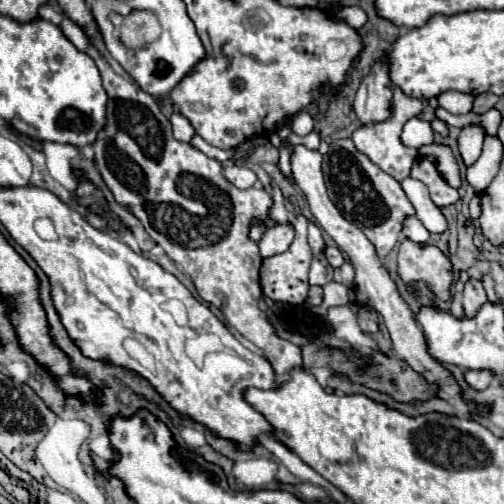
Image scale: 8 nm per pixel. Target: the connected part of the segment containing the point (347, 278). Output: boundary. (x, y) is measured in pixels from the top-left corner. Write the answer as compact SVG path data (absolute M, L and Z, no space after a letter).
M344 262L344 264L338 268L338 272L334 274L334 282L340 282L340 284L344 284L344 286L350 286L352 280L354 280L354 268L352 268L350 262Z

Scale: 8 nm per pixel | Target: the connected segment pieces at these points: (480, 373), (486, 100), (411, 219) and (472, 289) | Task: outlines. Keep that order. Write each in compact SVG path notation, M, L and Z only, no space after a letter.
M468 370L466 372L466 382L476 390L484 390L486 386L490 386L492 380L494 380L494 374L490 370Z
M492 93L479 94L474 100L472 111L476 114L483 114L493 108L497 101L498 97Z
M408 216L408 218L404 218L402 234L404 234L408 240L418 242L418 244L424 244L424 242L430 238L430 232L424 228L424 224L422 224L416 216Z
M470 278L464 286L464 294L462 294L462 306L466 312L466 318L474 318L476 310L480 310L480 306L486 302L486 292L482 282Z

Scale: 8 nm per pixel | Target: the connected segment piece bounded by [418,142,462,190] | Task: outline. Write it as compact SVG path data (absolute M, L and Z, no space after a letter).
M432 142L432 144L428 144L428 146L418 148L418 152L420 152L420 156L428 158L428 160L436 166L438 174L444 178L444 182L446 182L448 186L452 186L452 188L456 188L456 190L460 188L460 184L462 184L462 180L460 180L460 168L458 168L458 162L456 162L450 146Z

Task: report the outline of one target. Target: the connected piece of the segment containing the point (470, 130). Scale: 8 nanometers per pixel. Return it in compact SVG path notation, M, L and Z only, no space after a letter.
M464 126L460 136L458 136L458 148L460 148L460 154L462 154L462 160L466 166L474 164L480 156L480 150L482 150L482 142L484 142L484 128L482 126Z

